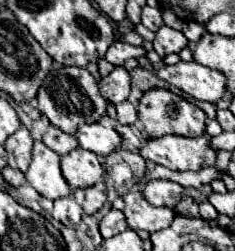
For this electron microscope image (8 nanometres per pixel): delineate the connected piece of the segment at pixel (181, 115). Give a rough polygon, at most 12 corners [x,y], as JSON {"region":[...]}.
{"region":[[149,89],[139,121],[149,139],[199,137],[207,115],[181,95]]}

